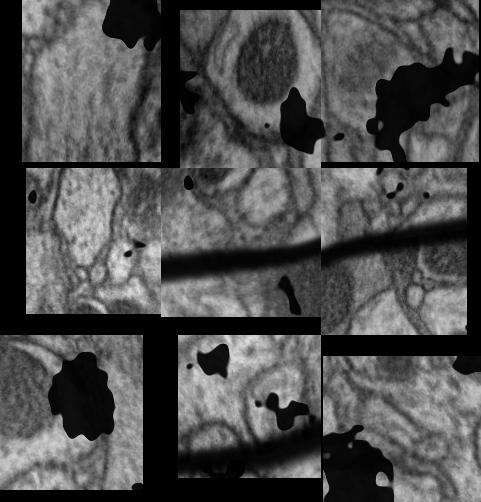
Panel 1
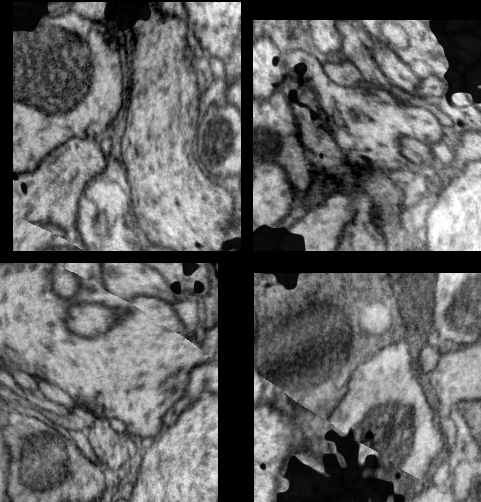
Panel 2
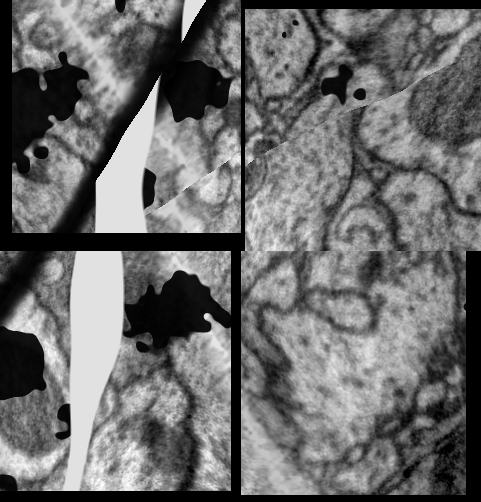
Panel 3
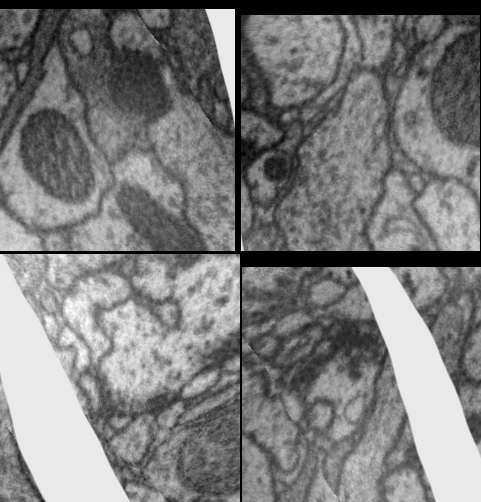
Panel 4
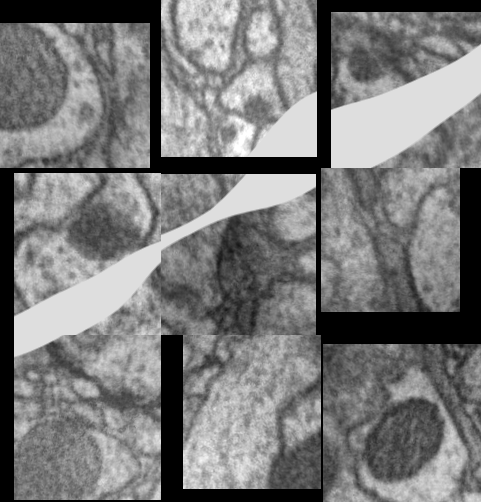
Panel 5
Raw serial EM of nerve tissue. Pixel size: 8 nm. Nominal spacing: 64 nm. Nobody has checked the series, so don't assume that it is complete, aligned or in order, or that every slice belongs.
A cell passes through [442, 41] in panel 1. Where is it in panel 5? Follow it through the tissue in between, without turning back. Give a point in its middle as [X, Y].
[151, 436]

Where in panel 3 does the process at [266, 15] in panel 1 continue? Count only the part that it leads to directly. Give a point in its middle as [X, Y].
[12, 426]

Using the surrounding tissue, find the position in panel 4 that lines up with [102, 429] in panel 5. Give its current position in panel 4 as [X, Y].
[174, 432]

